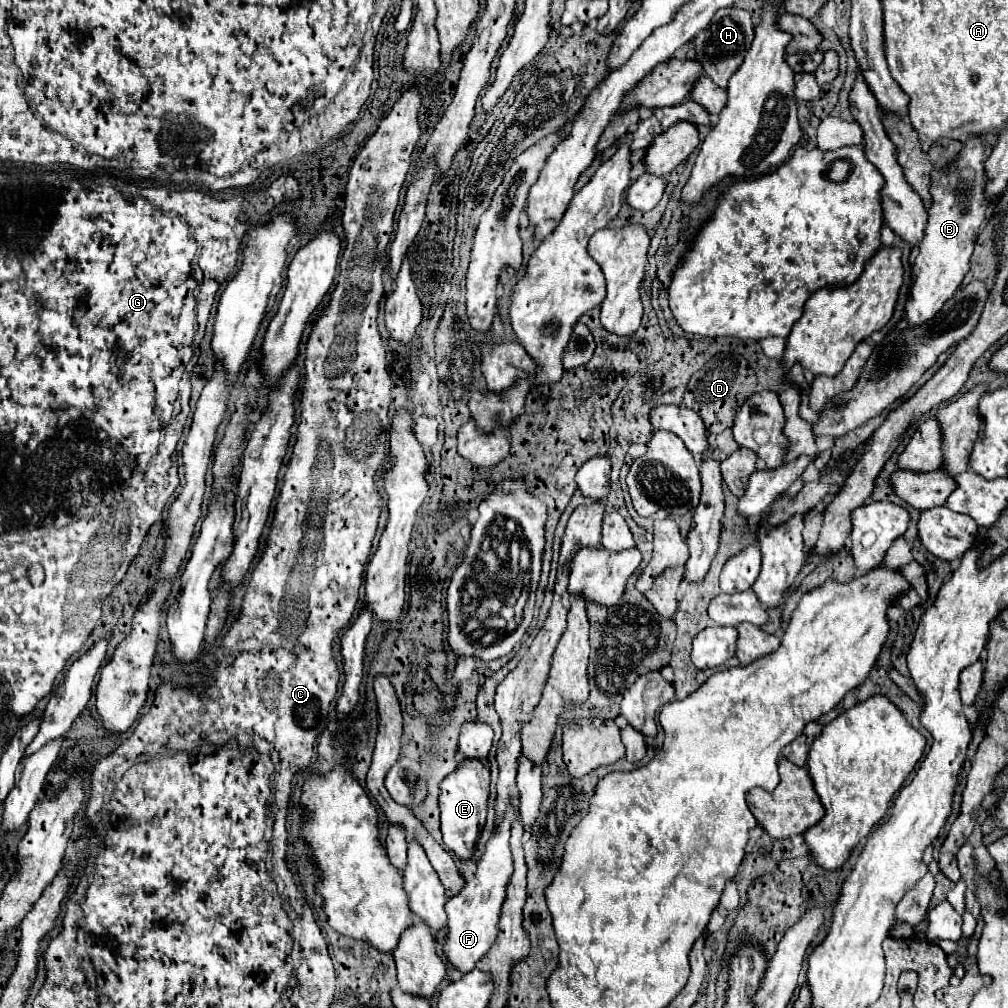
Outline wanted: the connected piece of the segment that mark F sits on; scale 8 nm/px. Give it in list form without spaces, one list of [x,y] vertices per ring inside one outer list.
[[[508,812],[508,818],[498,828],[494,828],[492,838],[486,844],[486,854],[478,860],[476,876],[470,882],[466,882],[466,886],[458,896],[446,902],[448,932],[446,932],[446,942],[442,952],[446,960],[462,974],[474,968],[474,964],[490,950],[490,944],[498,934],[498,916],[500,916],[502,902],[506,898],[506,884],[512,872],[512,856],[508,846],[510,820],[512,820],[512,812]]]

